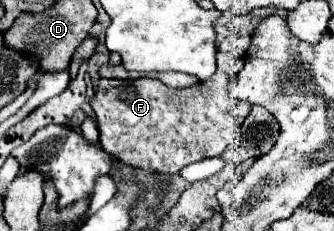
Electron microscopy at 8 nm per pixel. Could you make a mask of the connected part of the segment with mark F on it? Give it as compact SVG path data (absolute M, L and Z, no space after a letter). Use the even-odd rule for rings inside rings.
M219 51L217 73L213 73L207 81L199 81L197 85L187 89L171 89L157 79L99 79L97 93L91 99L91 107L97 115L103 149L133 167L161 173L165 175L165 179L173 173L179 173L179 169L189 163L221 155L239 137L241 123L249 115L251 107L249 103L243 103L233 95L233 79L241 69L241 55Z

